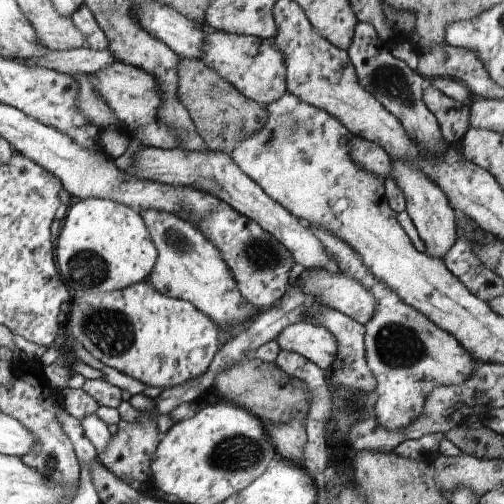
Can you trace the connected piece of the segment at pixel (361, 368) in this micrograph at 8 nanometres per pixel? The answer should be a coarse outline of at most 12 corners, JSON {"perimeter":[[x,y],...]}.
{"perimeter":[[320,305],[310,321],[338,341],[326,371],[339,389],[375,392],[363,324]]}

